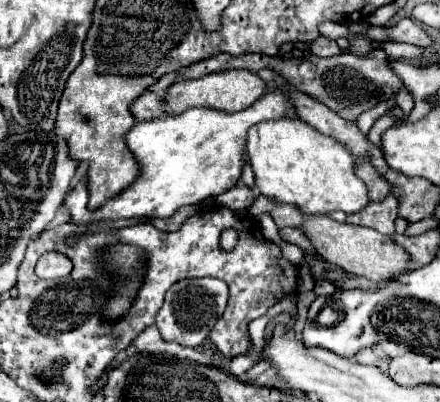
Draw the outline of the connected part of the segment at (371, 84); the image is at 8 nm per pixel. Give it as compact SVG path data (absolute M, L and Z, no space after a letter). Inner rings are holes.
M376 48L368 58L358 58L354 54L336 54L332 58L318 58L318 56L310 56L310 80L302 78L298 68L304 60L302 58L290 58L290 60L278 60L278 58L270 58L264 54L244 54L244 56L230 56L230 54L216 54L210 58L204 58L200 62L194 62L188 67L181 68L177 72L180 76L186 78L200 78L212 72L222 72L222 70L232 70L232 68L244 68L250 72L258 72L262 68L272 68L276 72L282 74L282 78L296 86L298 90L306 92L308 96L324 102L330 110L334 110L338 116L346 118L346 120L356 120L362 112L370 110L372 106L376 106L382 100L392 98L400 88L402 82L400 78L390 70L388 66L388 56L384 54L382 48Z

